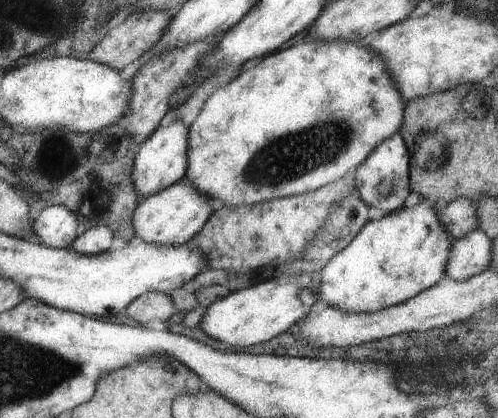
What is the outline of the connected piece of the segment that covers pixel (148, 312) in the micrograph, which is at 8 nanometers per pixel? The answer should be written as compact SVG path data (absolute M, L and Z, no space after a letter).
M146 292L125 307L125 315L145 325L151 320L158 319L165 323L173 313L176 313L170 298L162 292Z

